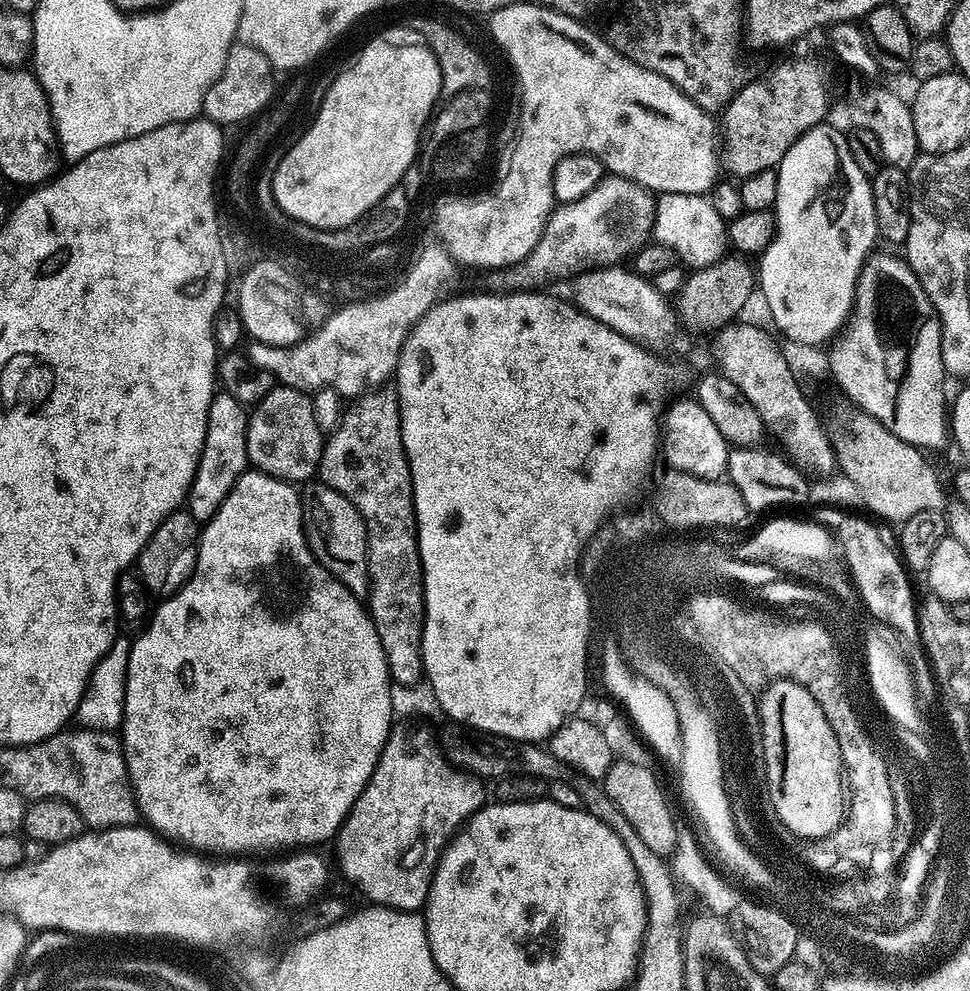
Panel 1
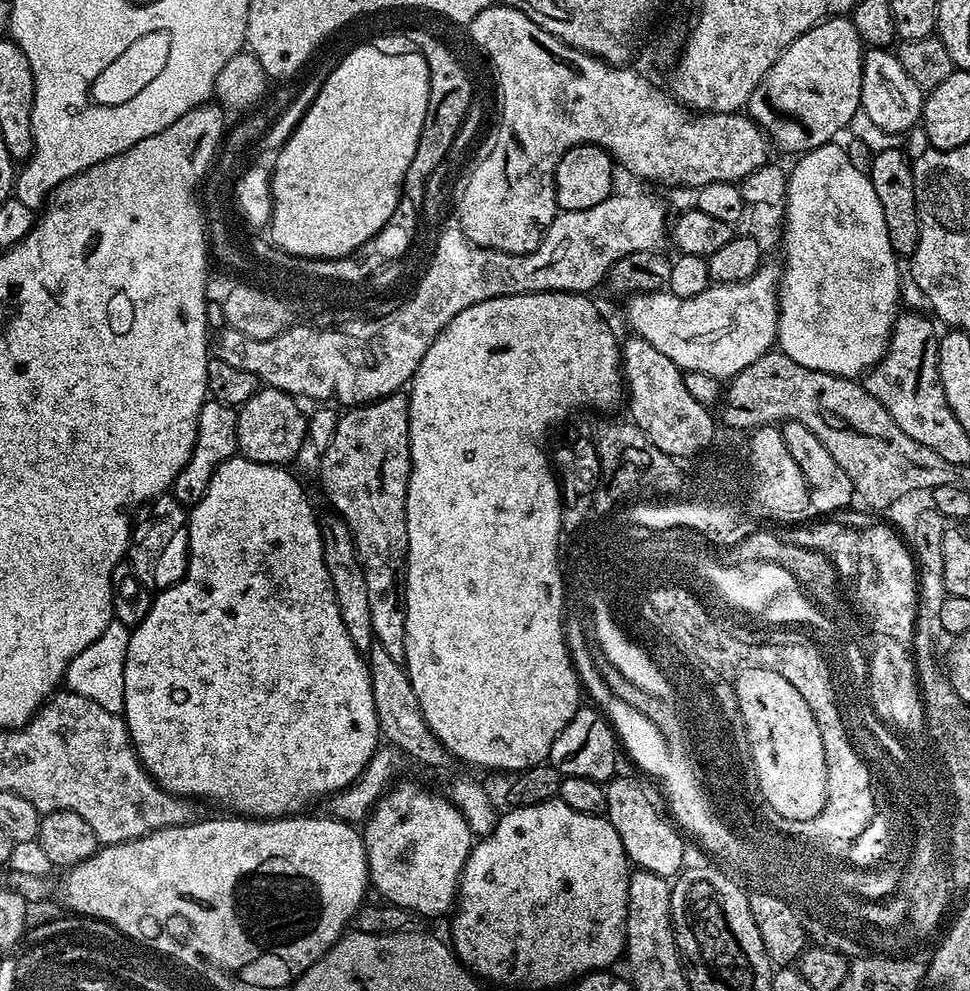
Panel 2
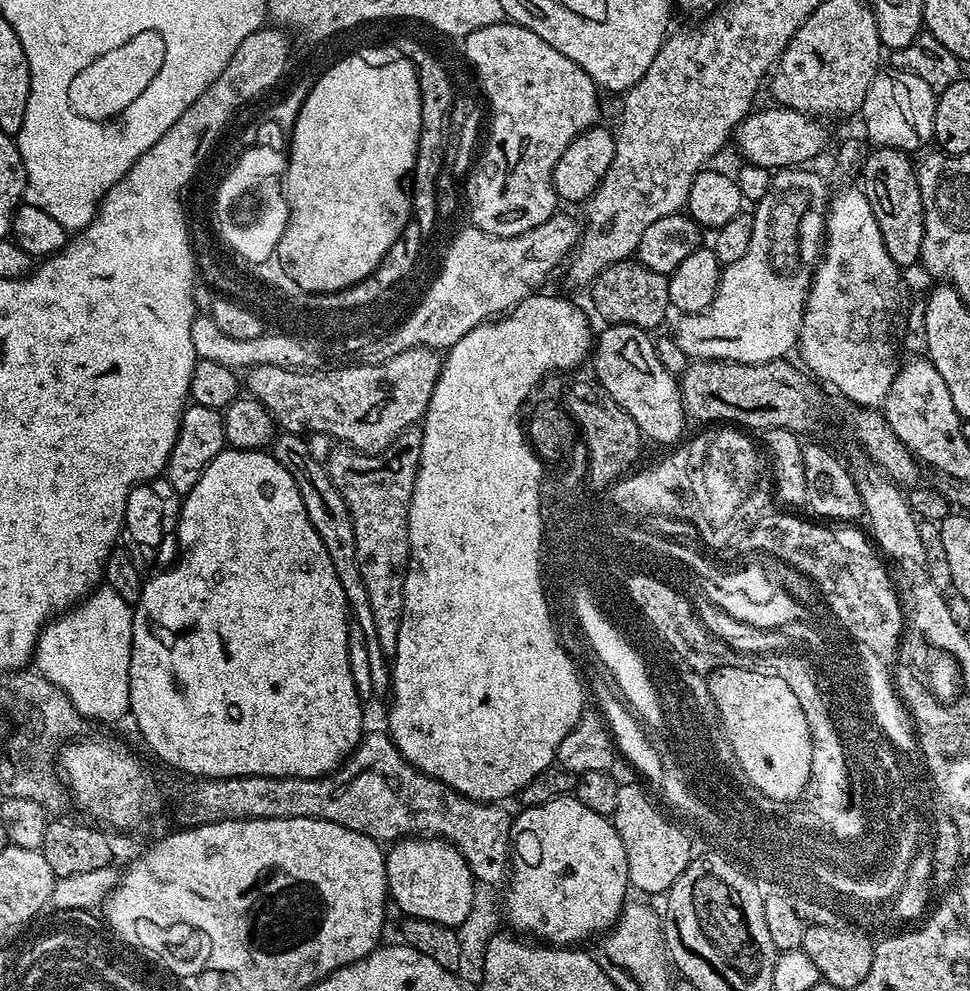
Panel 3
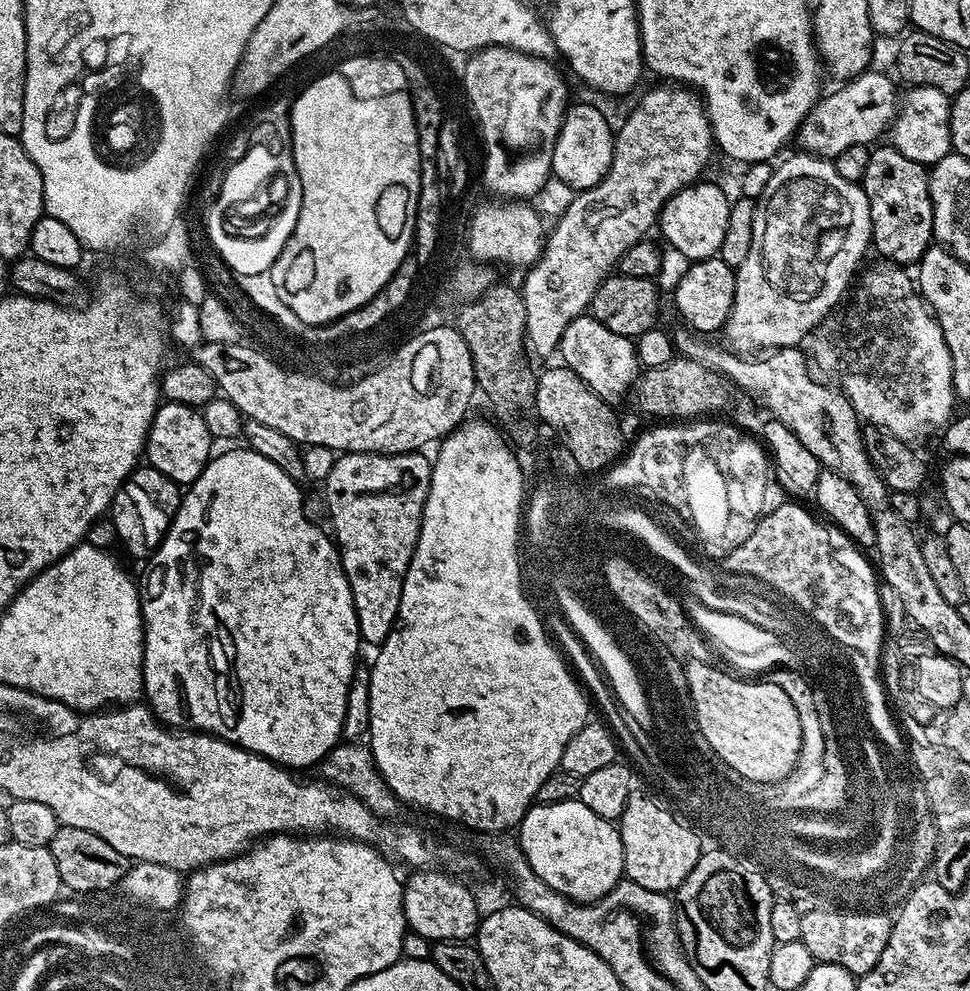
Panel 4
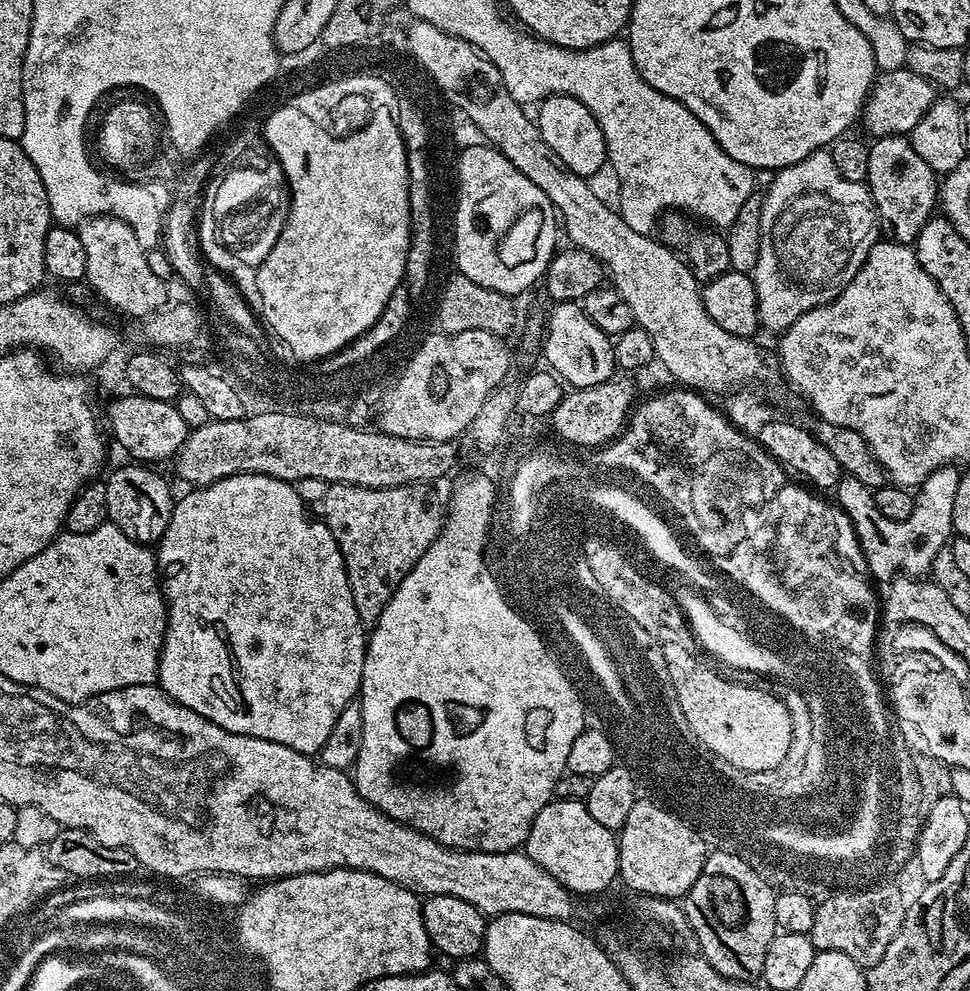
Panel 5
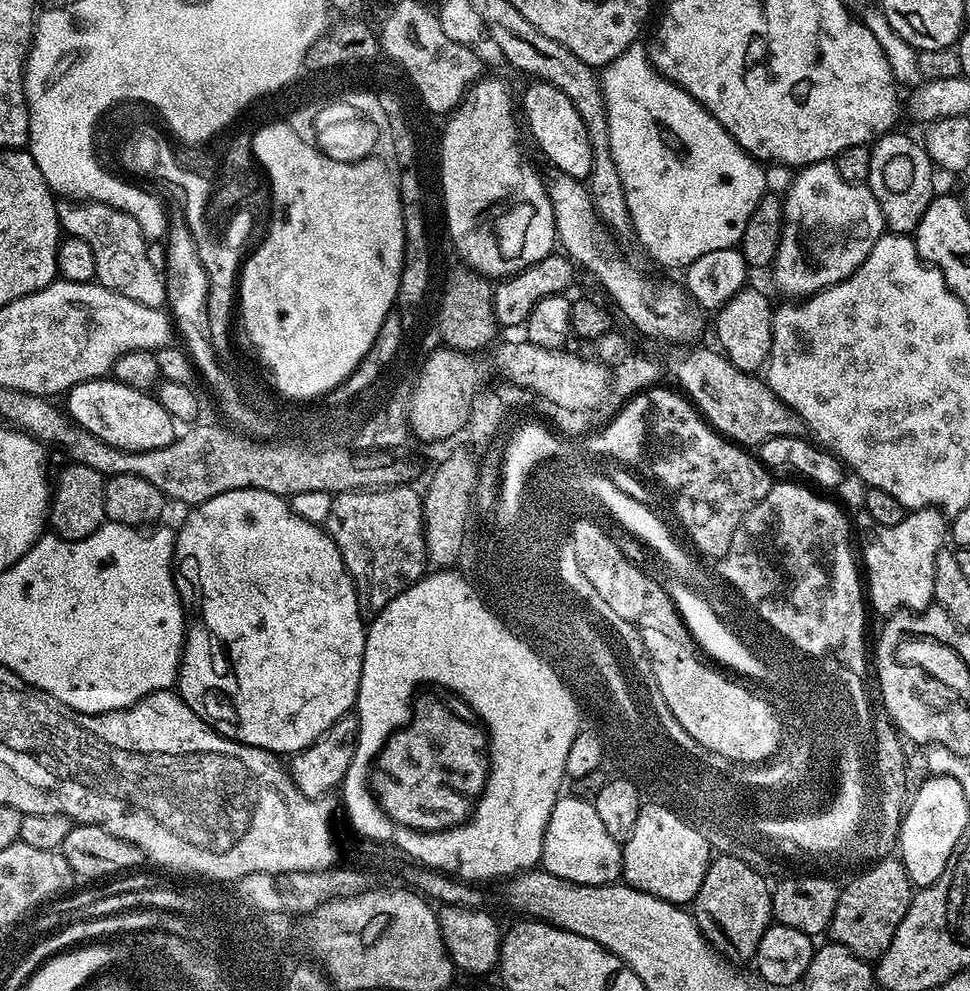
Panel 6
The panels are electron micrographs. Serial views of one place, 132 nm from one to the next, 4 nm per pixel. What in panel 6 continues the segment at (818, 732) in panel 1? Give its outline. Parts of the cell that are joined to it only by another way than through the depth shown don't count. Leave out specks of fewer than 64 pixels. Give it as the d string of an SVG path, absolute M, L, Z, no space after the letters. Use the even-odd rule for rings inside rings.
M643 630L644 649L648 655L650 666L653 667L654 676L658 687L666 700L666 707L673 718L706 750L718 754L721 760L733 760L739 764L759 764L767 761L776 750L782 738L781 727L772 723L771 703L765 697L757 695L751 687L743 688L732 680L723 676L723 671L709 668L703 663L699 655L687 648L684 640L668 640L666 634L658 634L652 630Z

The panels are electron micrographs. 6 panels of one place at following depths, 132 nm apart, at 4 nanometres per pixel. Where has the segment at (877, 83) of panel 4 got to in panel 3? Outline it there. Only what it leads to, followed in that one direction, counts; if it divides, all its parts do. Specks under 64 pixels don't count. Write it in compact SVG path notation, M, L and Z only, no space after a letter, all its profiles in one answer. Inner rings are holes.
M771 106L772 108L764 108L753 110L745 116L742 123L736 127L734 133L734 144L736 140L736 148L745 157L747 163L757 164L769 170L783 170L786 168L799 168L801 166L811 165L811 160L823 150L828 144L828 132L824 129L825 121L815 116L807 116L801 112L795 112L789 108L779 106Z

